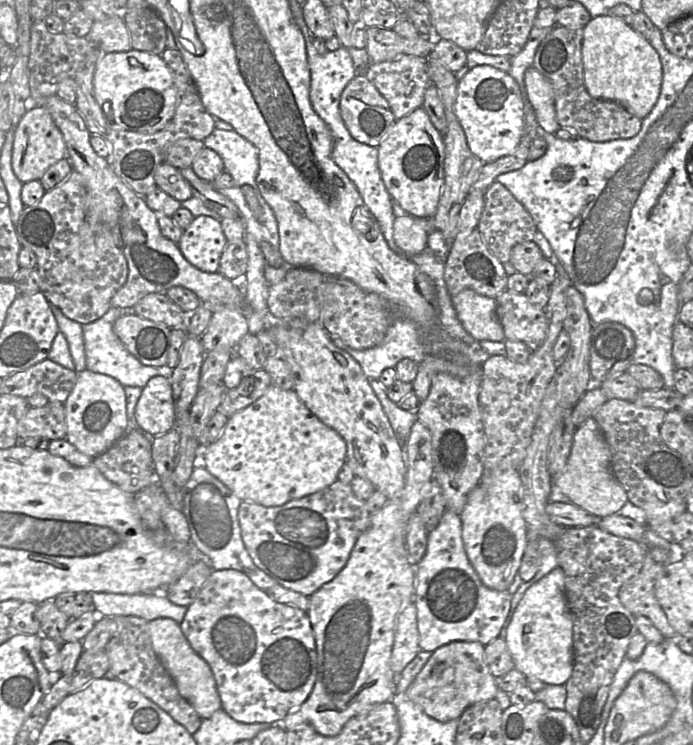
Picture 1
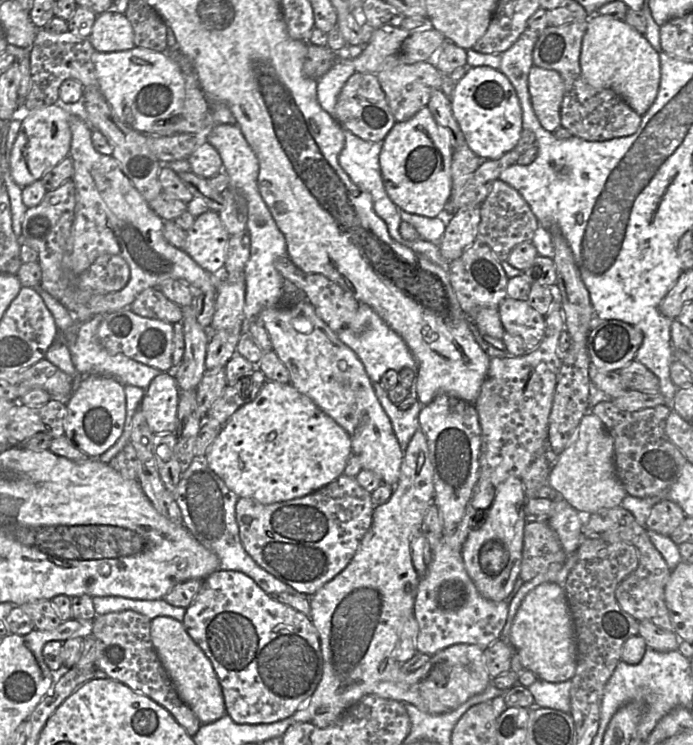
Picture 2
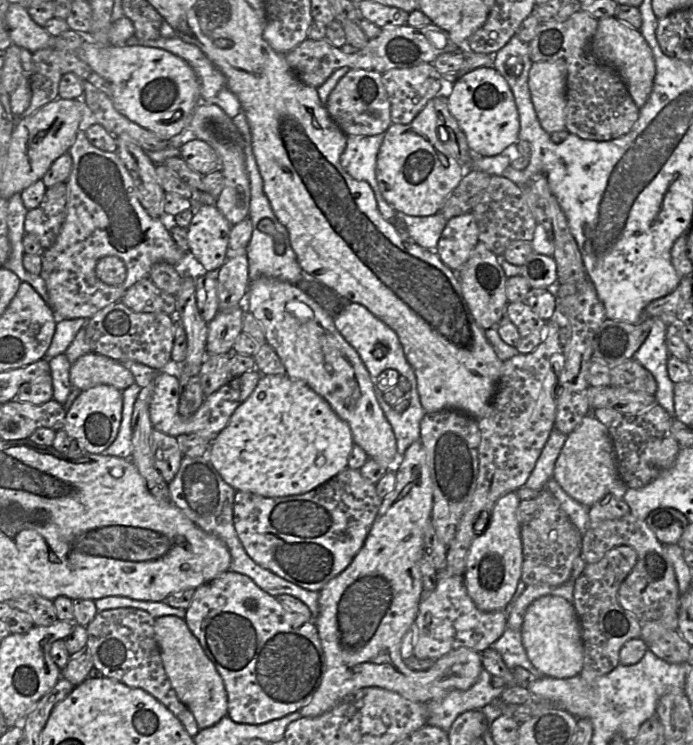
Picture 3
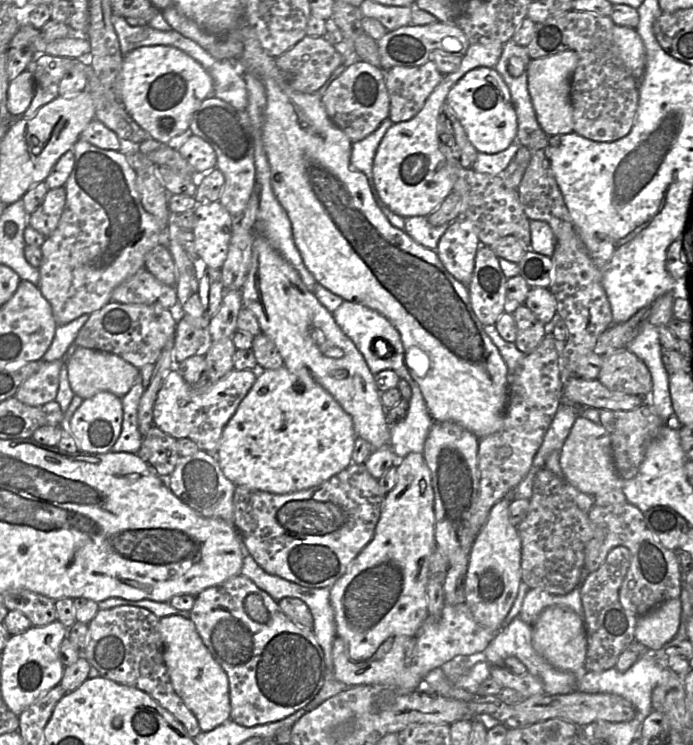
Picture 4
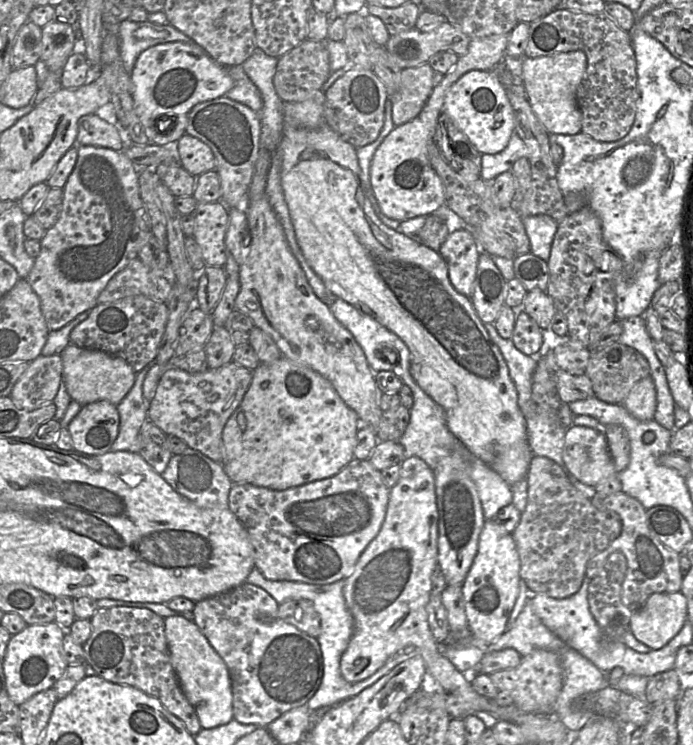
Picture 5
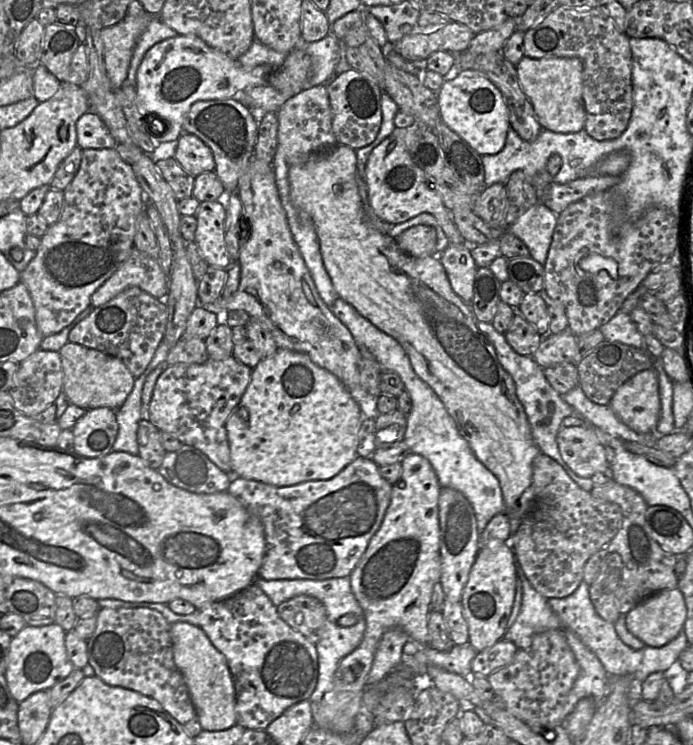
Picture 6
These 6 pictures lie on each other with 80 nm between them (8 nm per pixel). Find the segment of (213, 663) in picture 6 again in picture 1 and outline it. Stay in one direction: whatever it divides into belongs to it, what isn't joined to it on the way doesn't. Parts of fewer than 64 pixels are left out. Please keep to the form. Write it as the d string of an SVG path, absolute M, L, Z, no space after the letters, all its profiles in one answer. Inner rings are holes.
M170 618L148 622L153 649L161 664L174 681L180 695L188 701L201 719L210 718L221 709L215 679L209 665L192 649L178 623Z

